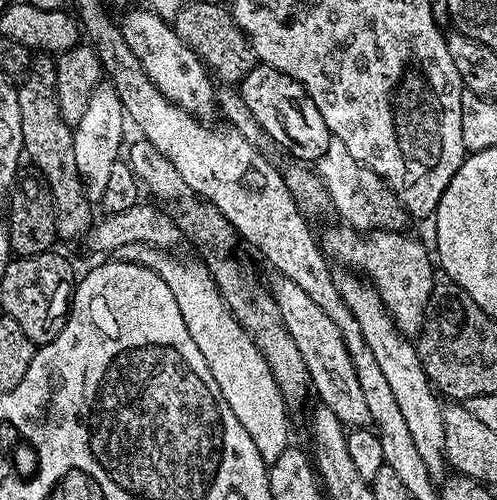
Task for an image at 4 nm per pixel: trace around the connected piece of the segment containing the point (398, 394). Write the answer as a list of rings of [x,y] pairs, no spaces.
[[[345,275],[349,276],[336,277],[339,294],[351,310],[351,314],[355,314],[355,322],[359,322],[359,330],[363,330],[363,338],[367,338],[367,346],[371,346],[371,354],[375,354],[379,370],[383,370],[383,378],[387,378],[387,383],[391,385],[391,394],[395,394],[395,402],[399,402],[399,410],[407,421],[407,430],[411,430],[411,438],[415,438],[415,447],[423,457],[423,462],[427,462],[429,475],[434,478],[440,477],[440,472],[447,468],[443,404],[433,385],[429,383],[422,353],[418,349],[416,352],[409,345],[412,343],[401,335],[397,323],[385,309],[376,288],[356,275]]]

